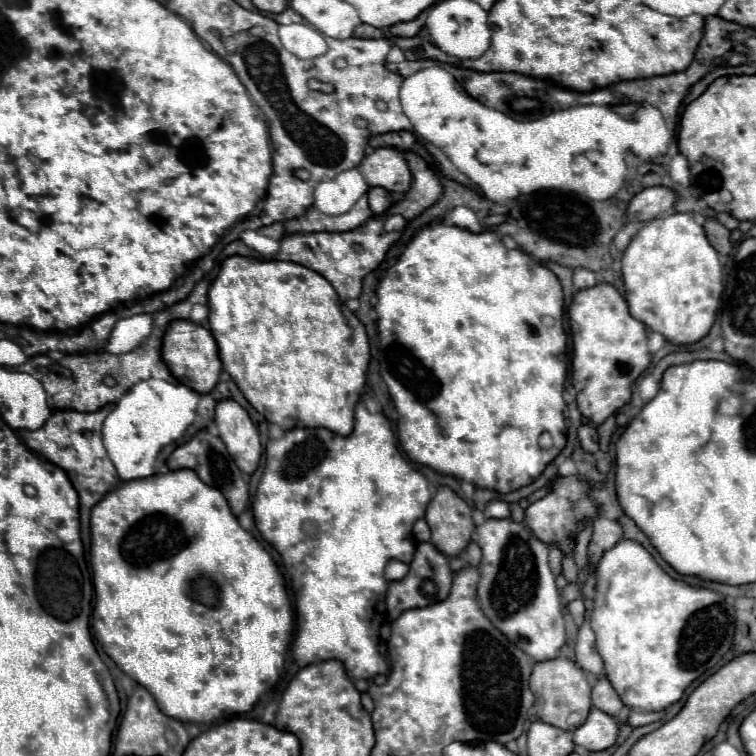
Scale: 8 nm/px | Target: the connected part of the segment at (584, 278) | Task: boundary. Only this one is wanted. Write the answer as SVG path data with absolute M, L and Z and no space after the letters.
M576 268L574 270L574 286L578 290L584 290L586 286L596 286L598 284L598 276L588 270L588 268Z

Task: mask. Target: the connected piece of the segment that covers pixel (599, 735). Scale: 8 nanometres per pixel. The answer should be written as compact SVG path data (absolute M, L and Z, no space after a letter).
M590 708L590 714L582 726L572 732L574 744L586 748L588 752L598 752L610 748L618 738L618 722L614 716Z

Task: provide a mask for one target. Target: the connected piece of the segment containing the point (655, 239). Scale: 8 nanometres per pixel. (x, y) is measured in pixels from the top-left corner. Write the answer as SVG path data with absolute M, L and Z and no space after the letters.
M686 212L660 216L656 220L650 220L636 232L636 236L630 240L628 248L622 254L622 280L630 314L646 322L652 332L660 332L666 340L674 344L692 344L708 334L710 326L714 324L724 288L718 252L708 242L704 226L694 222L694 216Z

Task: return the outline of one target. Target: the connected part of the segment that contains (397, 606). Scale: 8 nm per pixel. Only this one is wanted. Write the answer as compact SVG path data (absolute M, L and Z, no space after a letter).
M420 542L416 546L414 560L410 562L410 572L402 580L390 582L390 588L388 588L388 594L386 594L388 618L394 620L404 610L422 608L422 606L428 606L428 604L434 604L434 602L442 602L448 596L448 592L450 592L452 578L454 578L452 574L454 572L450 570L448 558L442 552L438 552L430 542Z

